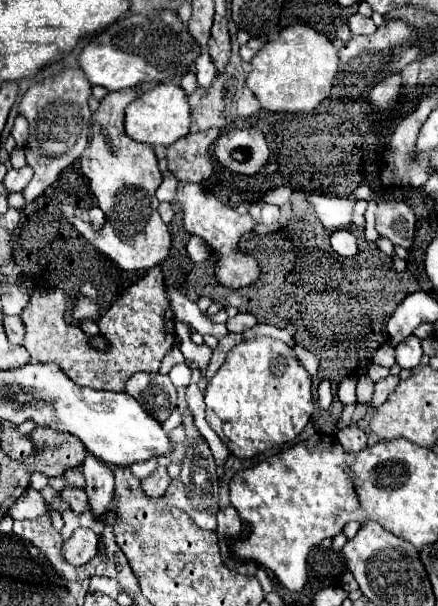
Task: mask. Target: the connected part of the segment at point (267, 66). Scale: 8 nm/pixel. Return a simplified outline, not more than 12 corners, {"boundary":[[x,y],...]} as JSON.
{"boundary":[[304,24],[254,58],[246,86],[272,112],[330,96],[338,48]]}

